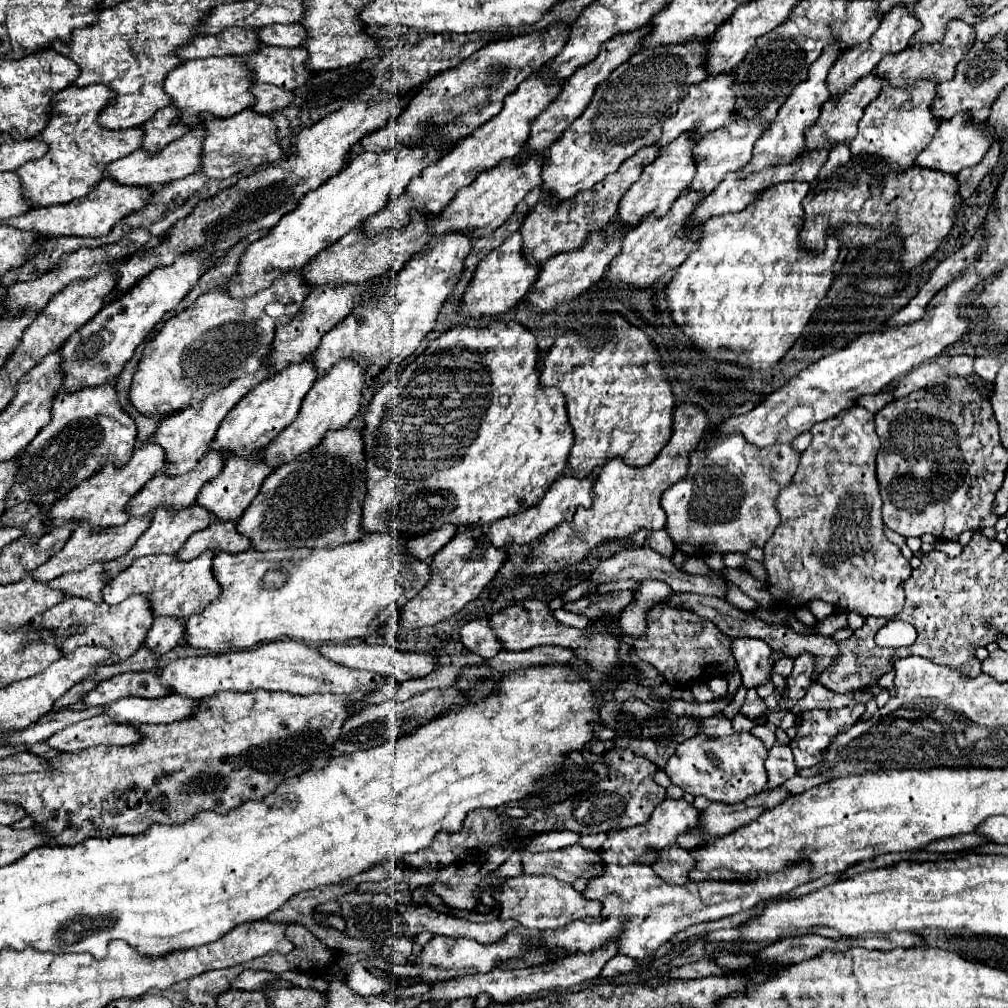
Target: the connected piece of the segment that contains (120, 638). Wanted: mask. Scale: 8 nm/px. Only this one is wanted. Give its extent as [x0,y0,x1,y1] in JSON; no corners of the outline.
[31,593,155,663]

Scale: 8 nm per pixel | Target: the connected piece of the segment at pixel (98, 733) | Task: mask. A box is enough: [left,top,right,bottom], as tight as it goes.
[47,719,139,753]

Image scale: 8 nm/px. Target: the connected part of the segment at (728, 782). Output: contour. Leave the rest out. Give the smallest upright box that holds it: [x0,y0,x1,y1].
[665,713,769,803]

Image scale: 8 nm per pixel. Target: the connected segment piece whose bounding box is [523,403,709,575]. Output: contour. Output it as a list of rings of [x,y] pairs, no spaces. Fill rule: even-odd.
[[[679,403],[673,419],[673,435],[669,443],[661,449],[661,453],[645,467],[631,467],[623,459],[611,459],[607,463],[593,485],[595,501],[589,509],[579,507],[573,521],[565,521],[555,527],[551,533],[545,533],[535,547],[533,563],[523,567],[527,575],[539,575],[549,571],[563,571],[571,563],[581,561],[595,545],[605,539],[623,539],[635,533],[639,527],[647,529],[663,529],[665,527],[665,511],[659,505],[661,495],[667,487],[683,479],[689,469],[689,455],[697,447],[703,431],[709,427],[709,415],[695,403]]]

